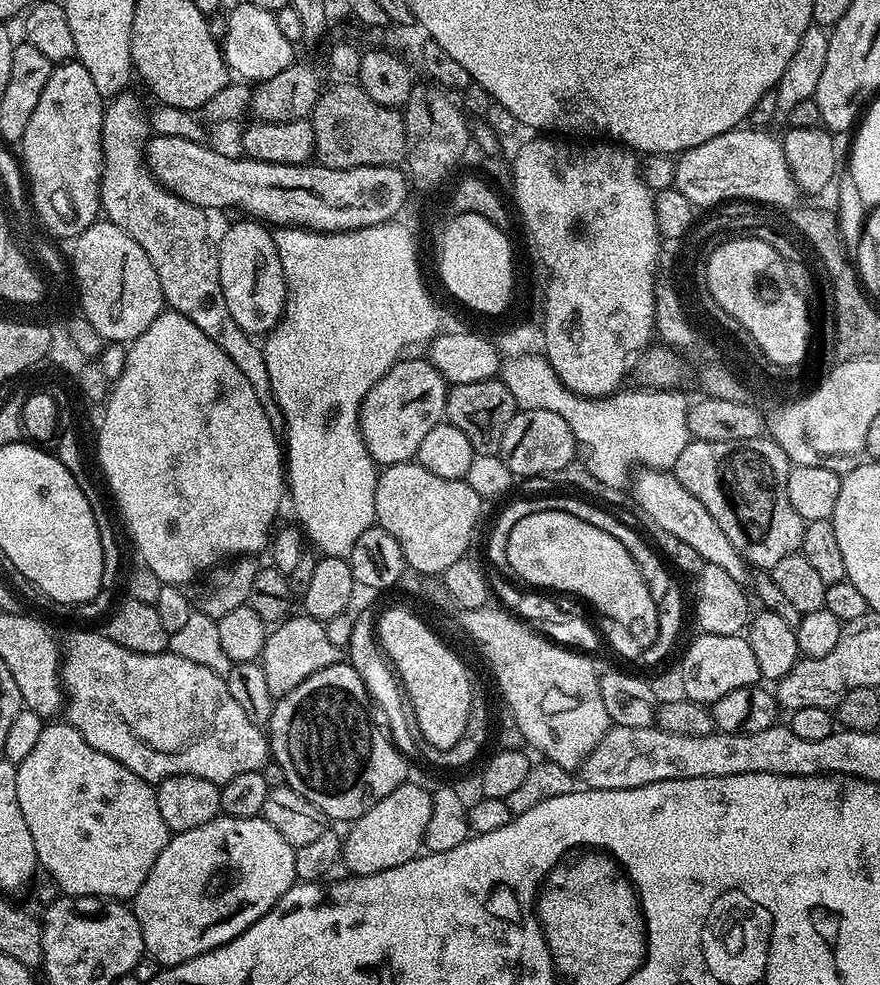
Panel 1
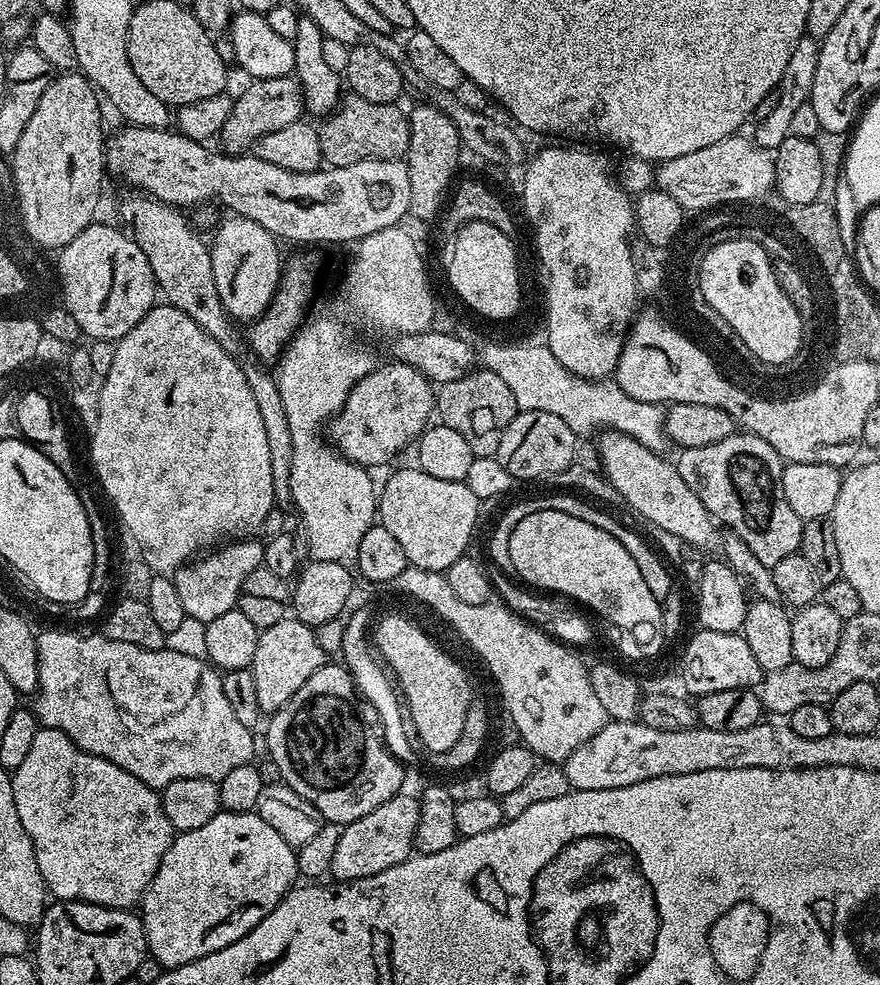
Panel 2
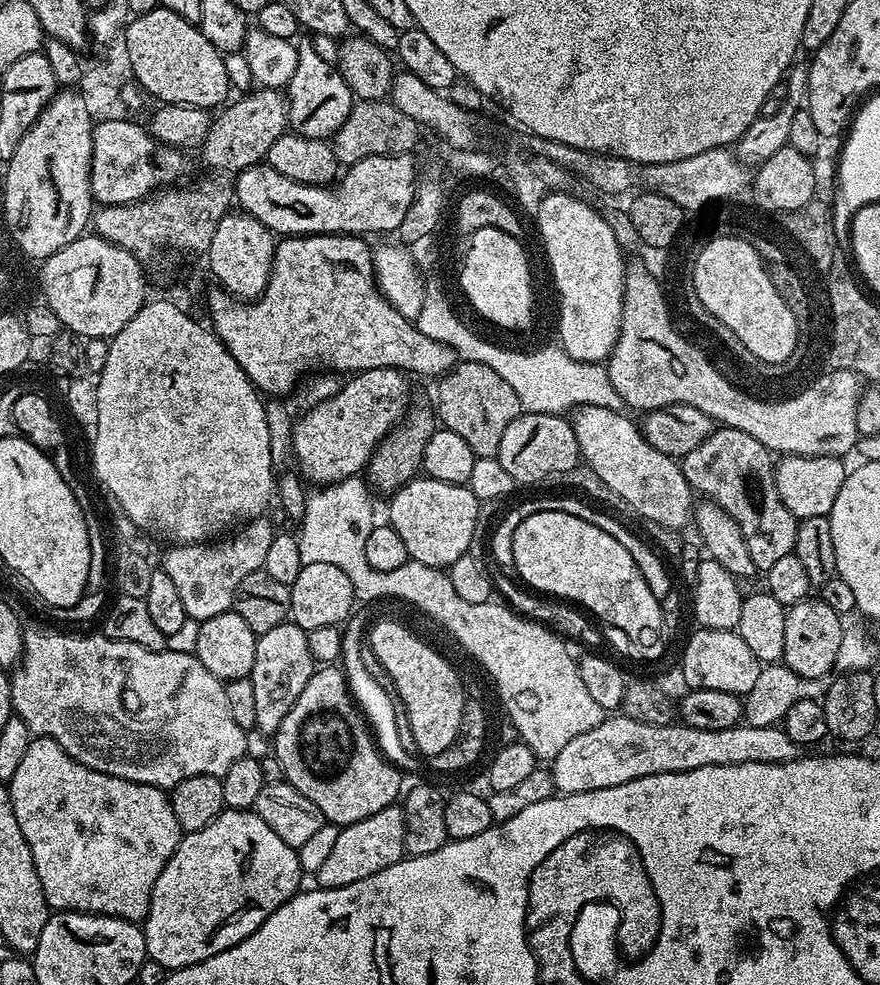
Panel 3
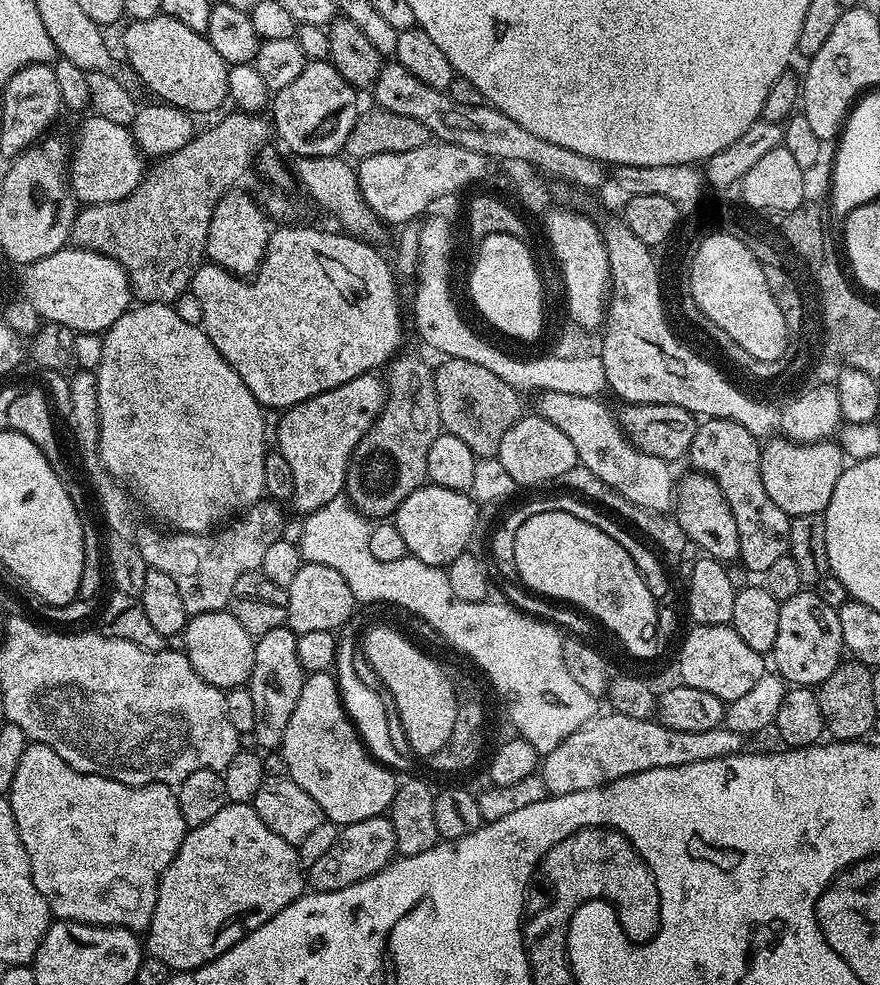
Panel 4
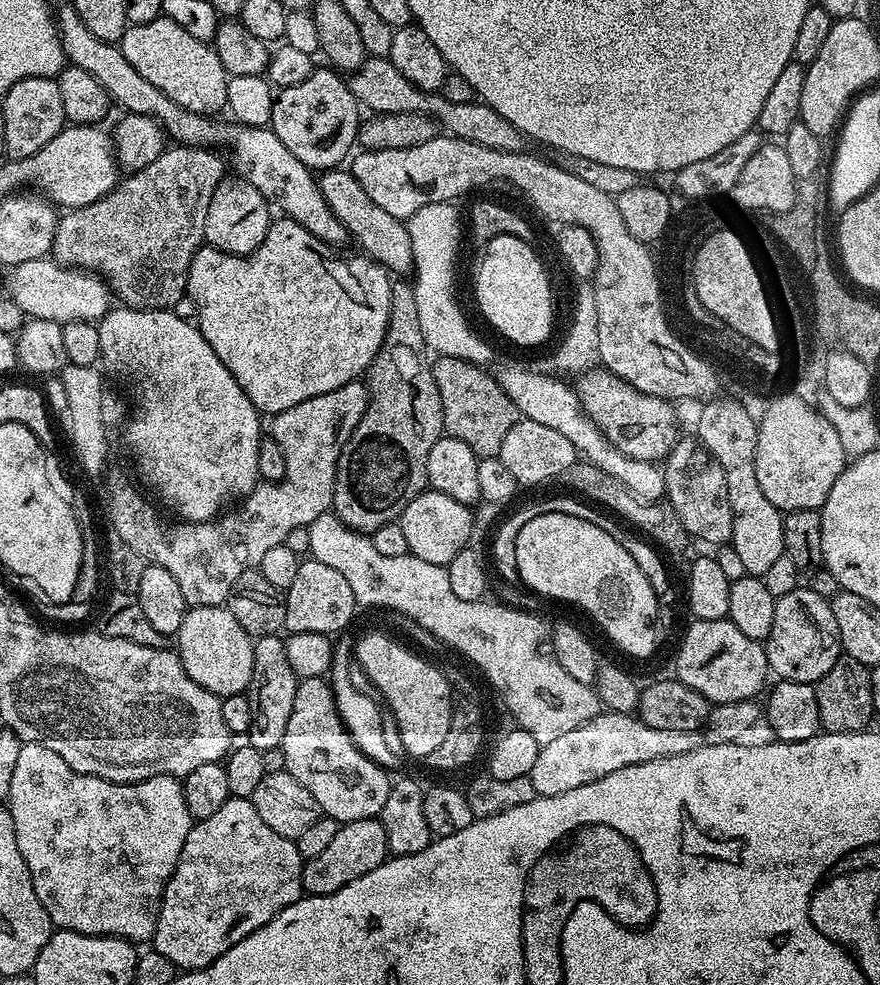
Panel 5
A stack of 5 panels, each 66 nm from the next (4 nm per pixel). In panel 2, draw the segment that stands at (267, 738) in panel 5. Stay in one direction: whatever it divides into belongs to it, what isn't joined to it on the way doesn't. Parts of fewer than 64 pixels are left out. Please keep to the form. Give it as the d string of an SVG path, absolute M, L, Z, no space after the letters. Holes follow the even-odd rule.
M286 618L282 622L274 622L274 626L259 629L259 633L258 646L254 646L254 658L250 667L254 674L254 687L257 689L260 711L271 714L282 710L282 706L286 706L286 702L290 702L290 698L294 698L294 694L298 694L298 690L306 686L306 678L310 678L314 670L322 670L322 666L329 663L330 657L324 653L322 646L318 646L316 630L301 620Z

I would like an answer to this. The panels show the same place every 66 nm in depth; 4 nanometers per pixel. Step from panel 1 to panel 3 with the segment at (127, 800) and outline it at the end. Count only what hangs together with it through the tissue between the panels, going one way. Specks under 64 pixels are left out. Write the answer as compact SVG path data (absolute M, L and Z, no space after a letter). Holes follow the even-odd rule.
M37 736L30 742L22 763L12 780L7 781L10 802L14 802L14 818L18 818L18 826L22 826L22 838L30 846L30 854L34 854L34 870L38 870L38 882L42 882L42 894L46 898L49 909L65 912L93 912L96 916L117 916L123 920L142 922L148 917L150 910L150 894L154 890L154 882L158 882L158 874L162 874L162 866L170 862L174 850L180 845L181 830L178 818L174 818L172 801L169 793L163 788L146 786L138 782L130 782L126 778L118 778L110 774L102 774L98 770L86 767L82 762L70 758L58 742L45 736Z

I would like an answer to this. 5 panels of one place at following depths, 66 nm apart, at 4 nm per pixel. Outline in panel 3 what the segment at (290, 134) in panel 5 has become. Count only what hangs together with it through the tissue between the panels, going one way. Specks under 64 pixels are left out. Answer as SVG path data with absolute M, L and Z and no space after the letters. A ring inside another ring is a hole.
M301 43L296 49L298 54L298 70L294 70L294 78L290 78L286 89L288 101L288 126L291 131L306 138L328 140L346 122L354 103L350 86L342 78L335 64L324 61L320 55L314 54L311 43Z

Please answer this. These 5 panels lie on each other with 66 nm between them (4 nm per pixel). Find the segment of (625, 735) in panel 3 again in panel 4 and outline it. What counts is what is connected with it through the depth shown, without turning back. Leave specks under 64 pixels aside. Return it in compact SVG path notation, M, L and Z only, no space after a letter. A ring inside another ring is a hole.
M613 711L610 716L597 715L585 728L580 728L566 742L554 746L543 757L538 768L538 775L546 782L549 796L574 794L591 788L601 788L603 784L614 782L618 778L626 778L630 774L638 774L642 770L654 770L666 766L686 766L690 762L706 762L710 758L731 756L745 747L745 737L732 732L723 726L714 730L698 730L698 734L690 734L686 730L670 730L666 725L655 719L639 720L624 717L622 713Z

